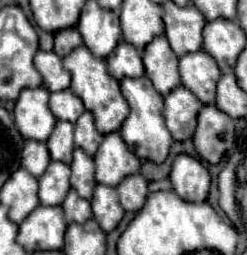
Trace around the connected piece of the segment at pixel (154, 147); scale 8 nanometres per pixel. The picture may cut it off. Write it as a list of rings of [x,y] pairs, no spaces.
[[[140,76],[140,78],[126,78],[120,82],[122,86],[122,94],[130,106],[130,116],[124,120],[122,128],[120,128],[120,134],[122,138],[126,140],[126,144],[140,156],[140,158],[146,158],[146,160],[152,160],[156,164],[164,162],[166,156],[168,156],[168,150],[170,150],[170,144],[174,142],[174,138],[170,136],[168,128],[166,128],[166,122],[164,122],[164,116],[162,116],[162,108],[164,108],[164,102],[162,102],[162,96],[154,90],[154,86],[150,84],[150,78],[148,76]]]

